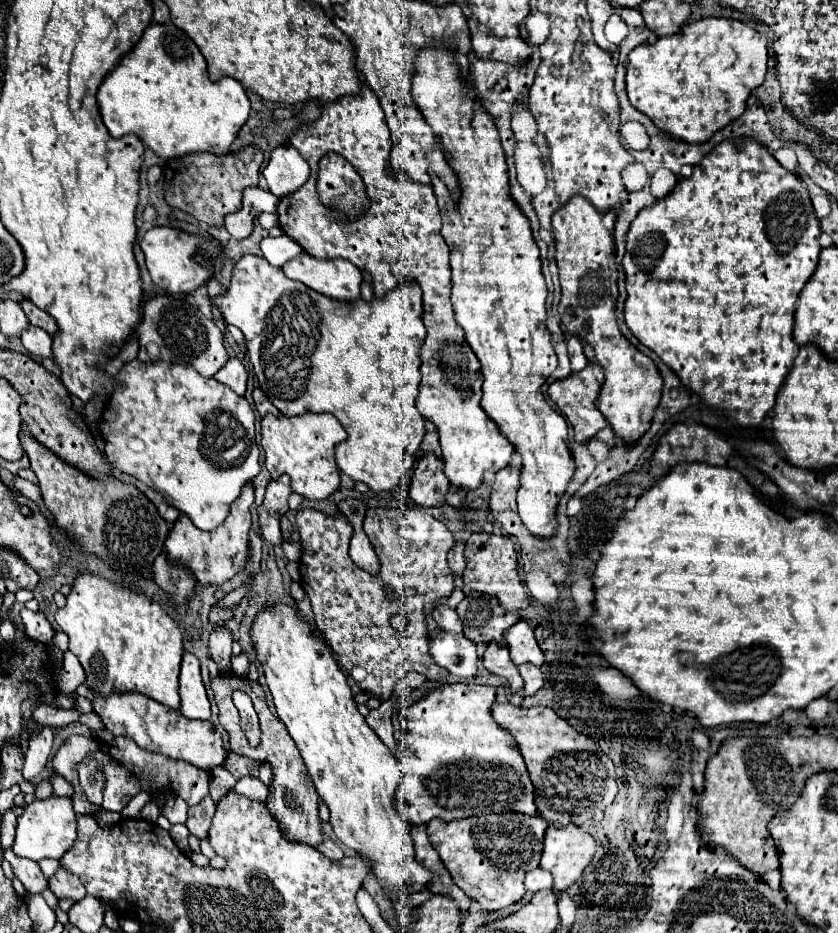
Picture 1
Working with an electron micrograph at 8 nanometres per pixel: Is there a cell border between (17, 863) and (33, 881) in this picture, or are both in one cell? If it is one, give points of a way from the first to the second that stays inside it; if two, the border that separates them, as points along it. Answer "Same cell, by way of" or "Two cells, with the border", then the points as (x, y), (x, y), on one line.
Same cell, by way of (29, 881)

